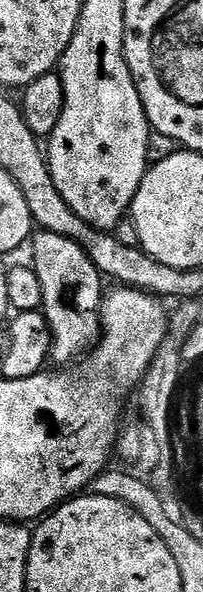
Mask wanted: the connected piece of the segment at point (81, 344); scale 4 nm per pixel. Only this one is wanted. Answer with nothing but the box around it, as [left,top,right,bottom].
[28,231,104,367]

